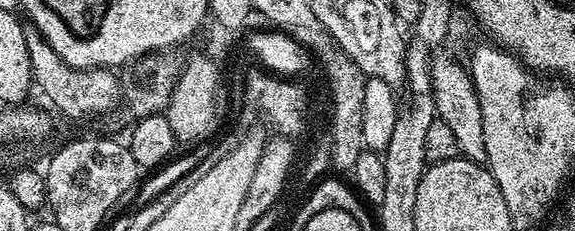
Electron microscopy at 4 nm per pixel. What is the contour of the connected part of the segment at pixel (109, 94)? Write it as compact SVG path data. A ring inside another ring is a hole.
M24 25L25 44L29 47L29 64L31 65L31 77L37 90L40 90L61 113L67 118L99 118L102 114L107 114L110 110L120 109L121 106L121 78L119 78L114 69L100 68L98 70L78 70L69 64L65 64L65 60L61 60L61 56L57 56L57 52L53 52L53 48L41 36L41 32L36 26Z

